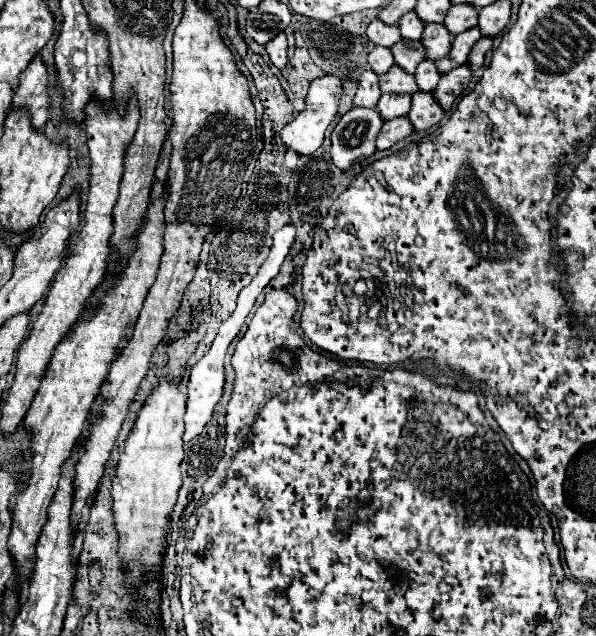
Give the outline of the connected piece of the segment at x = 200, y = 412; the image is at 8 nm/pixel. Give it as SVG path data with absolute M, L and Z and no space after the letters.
M239 296L239 306L233 312L233 316L229 320L225 320L209 348L209 352L191 368L191 376L189 376L189 398L187 398L187 412L185 412L185 434L183 440L189 442L191 438L195 438L197 434L201 434L203 426L213 418L213 410L219 404L221 396L223 396L223 386L225 386L225 368L223 368L223 360L225 360L225 352L229 348L229 344L233 342L233 338L239 334L249 310L251 310L251 302L253 300L245 300Z

